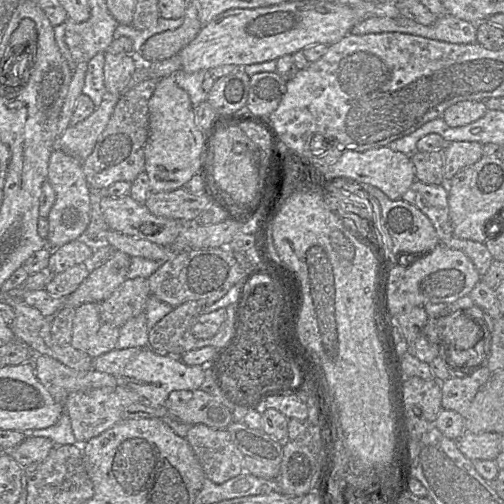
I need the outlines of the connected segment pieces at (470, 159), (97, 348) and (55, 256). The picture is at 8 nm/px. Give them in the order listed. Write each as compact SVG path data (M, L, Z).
M468 141L446 143L444 154L444 178L445 182L449 182L459 171L483 157L483 145Z
M99 302L82 304L76 308L70 345L91 358L116 348L120 327L104 323L99 315Z
M83 235L63 246L51 251L48 270L58 274L80 263L84 263L91 257L94 247L83 241Z

